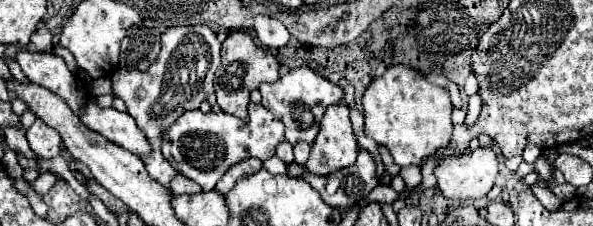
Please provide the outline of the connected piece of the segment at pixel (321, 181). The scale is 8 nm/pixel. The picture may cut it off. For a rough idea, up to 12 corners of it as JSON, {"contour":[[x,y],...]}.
{"contour":[[358,149],[354,165],[306,179],[336,209],[352,207],[378,185],[376,163]]}

